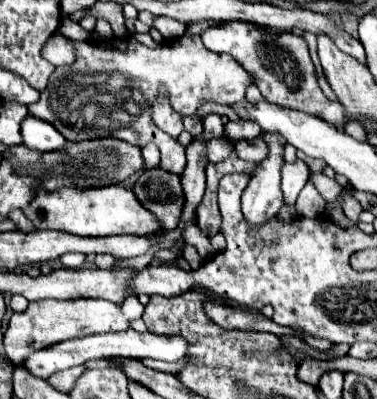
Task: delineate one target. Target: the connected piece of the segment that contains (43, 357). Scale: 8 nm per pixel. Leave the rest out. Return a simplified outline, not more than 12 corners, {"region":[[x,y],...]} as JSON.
{"region":[[124,330],[52,344],[18,366],[36,378],[92,358],[186,354],[180,336]]}

